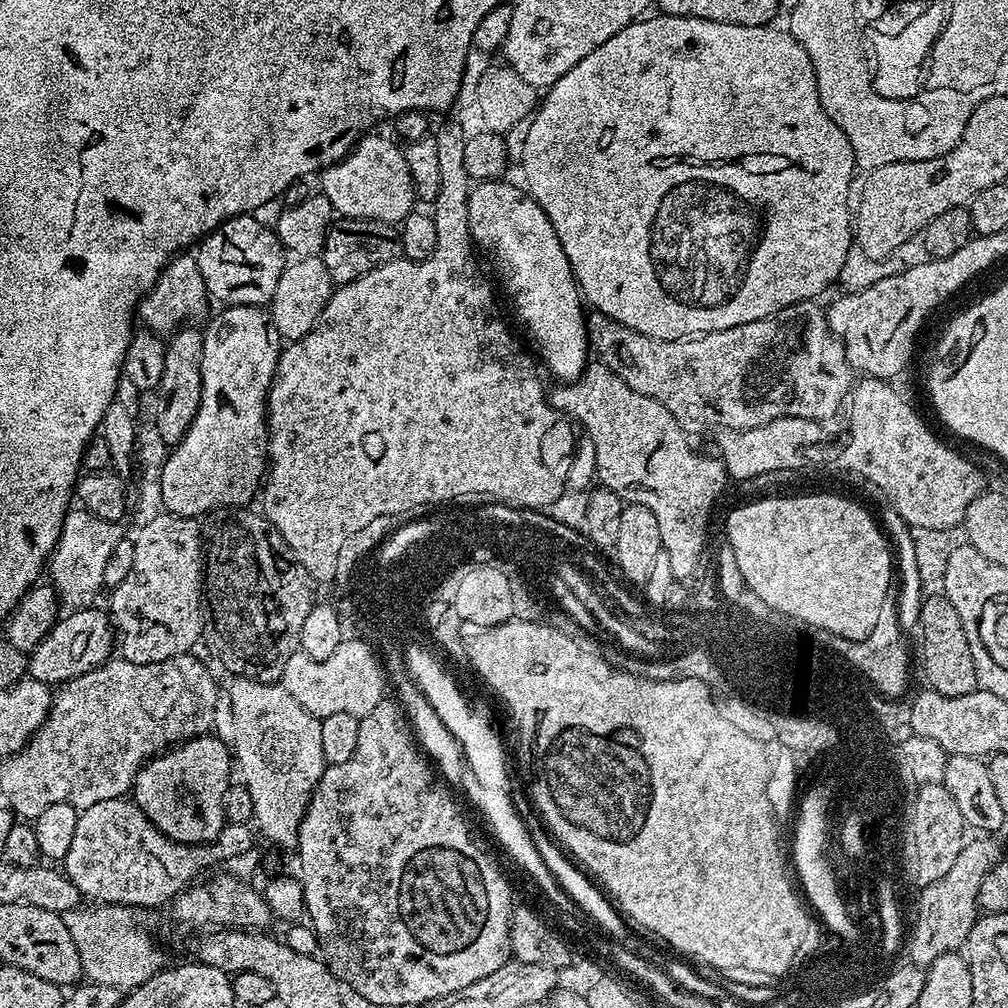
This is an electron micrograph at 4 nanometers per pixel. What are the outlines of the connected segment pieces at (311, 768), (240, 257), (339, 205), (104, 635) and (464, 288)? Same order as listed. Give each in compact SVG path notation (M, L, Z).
M237 676L229 681L227 688L232 698L235 725L232 750L237 767L242 767L243 783L249 790L253 821L266 839L282 848L295 849L299 845L300 821L308 811L312 792L326 767L322 752L321 719L309 714L279 683L260 683Z
M245 214L222 222L199 241L195 249L196 265L198 270L202 270L202 282L206 282L209 297L215 303L217 300L217 305L258 308L272 303L278 278L282 278L286 267L286 253L275 231L256 218L255 215Z
M365 134L351 152L319 173L319 191L330 198L337 217L345 220L372 220L376 224L399 225L417 203L414 182L406 166L404 148L395 139Z
M99 606L78 608L61 615L57 619L54 627L48 631L38 642L38 646L27 657L27 675L33 680L42 682L49 686L59 686L68 680L78 678L86 674L92 668L97 668L100 664L107 664L114 652L114 625L112 617L107 611L104 612Z
M444 124L440 129L435 129L434 135L438 146L438 170L442 174L434 205L438 230L438 246L434 246L434 254L430 254L430 258L422 262L401 258L378 266L378 270L370 270L370 274L362 274L362 278L354 282L339 285L326 302L324 313L320 315L320 321L310 330L310 334L300 340L291 341L281 351L272 386L268 391L267 459L270 467L262 485L262 512L278 530L278 534L282 534L290 550L294 550L298 562L302 562L302 566L310 570L313 580L317 582L328 582L336 577L337 570L350 570L351 565L361 563L369 555L368 551L378 549L399 526L407 524L413 514L423 513L423 508L456 503L546 510L569 487L567 484L568 475L572 472L572 455L577 451L578 444L540 444L540 436L544 436L544 428L548 428L548 411L553 407L546 395L546 388L544 392L540 385L540 376L536 373L537 365L533 357L530 352L528 357L527 350L508 329L508 324L496 305L496 292L476 261L478 252L472 243L468 213L470 181L466 174L466 132L456 124Z

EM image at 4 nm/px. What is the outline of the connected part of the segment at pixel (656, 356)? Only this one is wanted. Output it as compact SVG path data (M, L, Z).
M804 300L758 322L683 340L650 338L592 310L586 316L588 343L600 355L599 363L618 374L630 390L662 402L685 432L692 434L692 400L708 400L728 420L728 430L741 432L783 416L807 417L804 400L824 408L828 404L824 396L843 397L853 387L854 369L828 328L825 309L818 305L816 300Z

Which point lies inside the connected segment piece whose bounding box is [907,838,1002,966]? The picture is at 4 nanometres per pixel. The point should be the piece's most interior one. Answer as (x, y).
(948, 909)

